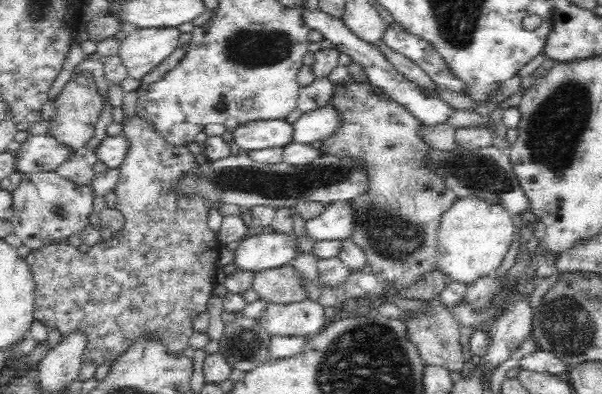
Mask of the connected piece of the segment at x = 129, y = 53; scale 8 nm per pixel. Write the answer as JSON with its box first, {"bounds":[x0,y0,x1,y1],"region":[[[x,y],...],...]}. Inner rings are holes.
{"bounds":[119,28,180,80],"region":[[[132,28],[120,41],[119,57],[127,67],[127,77],[141,80],[144,75],[153,71],[166,57],[174,53],[180,37],[178,28]]]}

